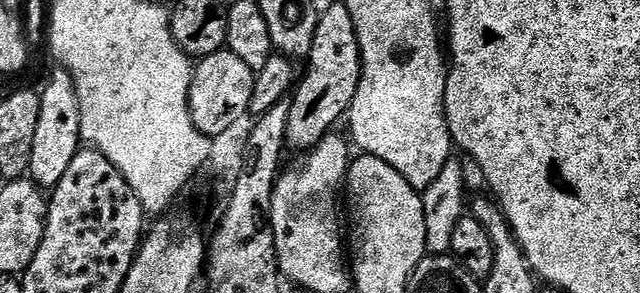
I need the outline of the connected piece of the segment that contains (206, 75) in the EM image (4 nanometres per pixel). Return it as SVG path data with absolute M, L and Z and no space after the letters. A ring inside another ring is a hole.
M228 49L210 55L200 56L193 69L193 80L189 90L189 112L191 121L199 133L210 137L225 135L241 118L249 115L251 89L255 89L256 74L240 57L235 57Z

